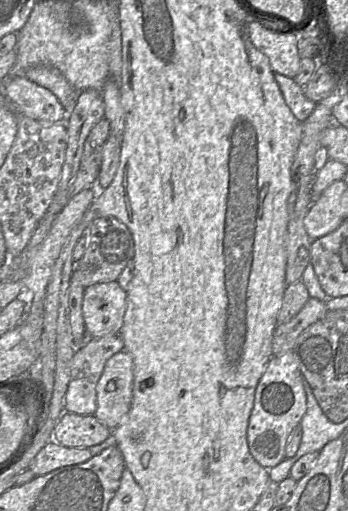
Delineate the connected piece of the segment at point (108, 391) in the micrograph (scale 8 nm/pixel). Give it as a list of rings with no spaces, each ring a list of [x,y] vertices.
[[[127,351],[116,353],[106,362],[96,386],[97,409],[94,416],[110,430],[116,429],[130,411],[133,380],[133,359]]]

